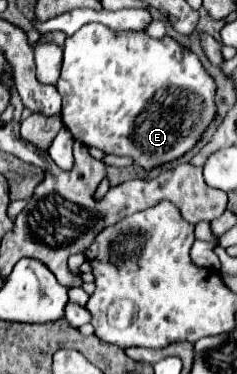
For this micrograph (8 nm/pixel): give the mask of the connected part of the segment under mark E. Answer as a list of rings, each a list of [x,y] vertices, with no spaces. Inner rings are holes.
[[[91,22],[65,40],[63,52],[63,68],[55,84],[63,98],[61,120],[73,138],[79,138],[85,146],[95,146],[113,156],[129,156],[135,166],[153,170],[187,154],[201,140],[211,122],[217,120],[215,80],[199,56],[169,34],[157,40],[145,30],[113,32],[107,30],[107,26]]]

